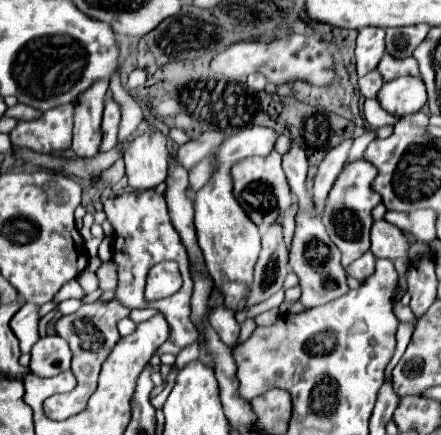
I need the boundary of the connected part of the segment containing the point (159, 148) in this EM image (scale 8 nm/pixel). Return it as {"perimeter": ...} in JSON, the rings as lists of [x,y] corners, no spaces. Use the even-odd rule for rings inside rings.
{"perimeter":[[[149,122],[149,128],[139,134],[125,150],[125,170],[133,190],[149,190],[165,182],[169,168],[167,136]]]}

